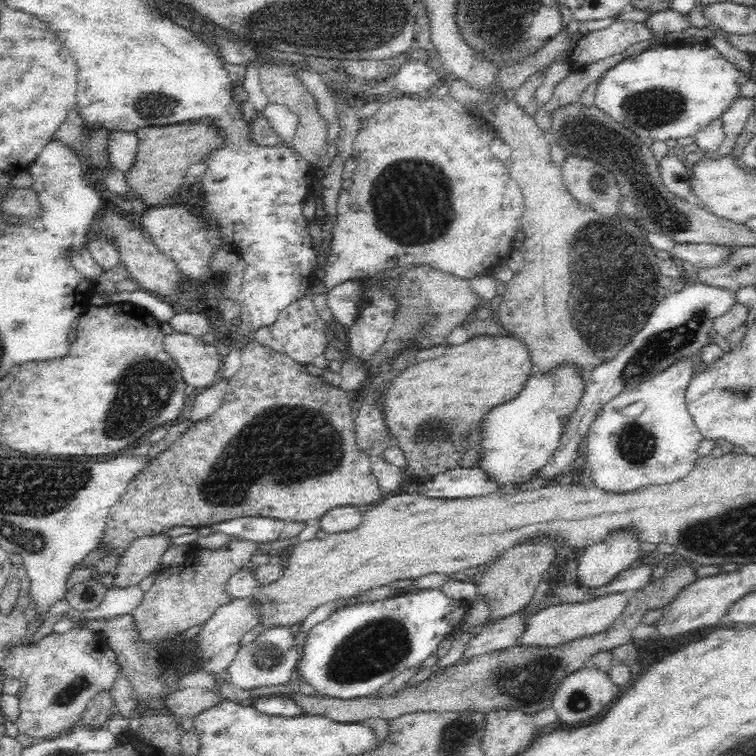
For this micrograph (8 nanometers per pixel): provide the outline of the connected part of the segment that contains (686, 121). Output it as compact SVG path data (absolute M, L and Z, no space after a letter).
M704 44L697 45L681 45L674 47L656 46L645 50L638 56L621 60L614 68L607 70L604 76L598 80L595 84L595 103L598 108L602 109L604 113L608 114L613 120L616 120L620 125L628 128L631 132L634 132L638 137L647 141L664 141L672 142L680 141L686 137L695 137L696 132L709 124L717 116L721 116L731 105L732 102L738 97L740 86L748 79L743 73L736 70L736 68L729 63L724 57L720 55L716 49L710 45L704 46Z

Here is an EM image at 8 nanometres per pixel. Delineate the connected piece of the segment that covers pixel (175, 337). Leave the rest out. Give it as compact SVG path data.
M172 333L165 335L163 347L168 357L180 367L180 374L187 386L193 386L195 390L199 391L210 387L218 380L216 376L218 376L221 356L216 351L215 345L205 343L202 337Z

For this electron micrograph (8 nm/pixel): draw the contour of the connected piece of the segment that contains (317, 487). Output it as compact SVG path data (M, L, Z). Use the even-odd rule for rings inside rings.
M250 341L241 350L240 366L238 372L229 378L229 386L222 400L220 408L204 420L188 427L170 446L167 446L156 458L148 462L136 476L128 483L126 492L121 499L109 510L107 525L101 538L100 546L106 546L109 553L122 554L124 548L132 543L132 540L142 536L160 535L174 526L203 527L224 520L232 520L240 517L272 518L280 521L306 522L310 519L321 519L326 512L334 507L353 506L360 507L379 502L384 498L377 477L372 474L371 462L356 445L354 440L352 415L353 395L349 394L341 386L331 386L321 377L315 377L308 373L305 365L292 360L285 352L278 352L269 346L264 346L258 341Z

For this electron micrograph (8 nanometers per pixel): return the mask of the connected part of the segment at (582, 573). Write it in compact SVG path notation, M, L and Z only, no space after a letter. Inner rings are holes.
M618 531L612 533L606 540L600 544L590 545L582 550L582 554L578 558L576 564L576 582L572 586L577 586L589 594L595 596L600 588L606 588L608 584L612 584L618 576L627 568L635 566L639 561L637 560L642 553L639 550L639 542L636 541L636 535L628 531Z

